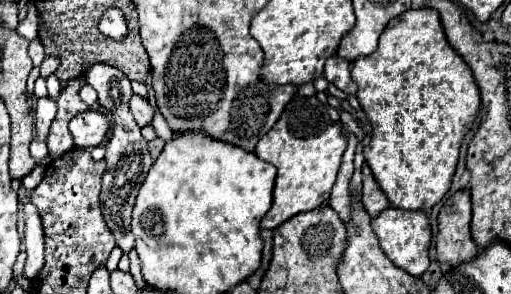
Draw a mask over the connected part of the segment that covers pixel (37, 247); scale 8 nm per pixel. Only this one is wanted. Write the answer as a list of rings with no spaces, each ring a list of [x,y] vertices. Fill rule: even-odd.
[[[30,202],[24,204],[24,246],[28,254],[24,274],[28,278],[34,278],[44,266],[44,234],[38,210]]]

